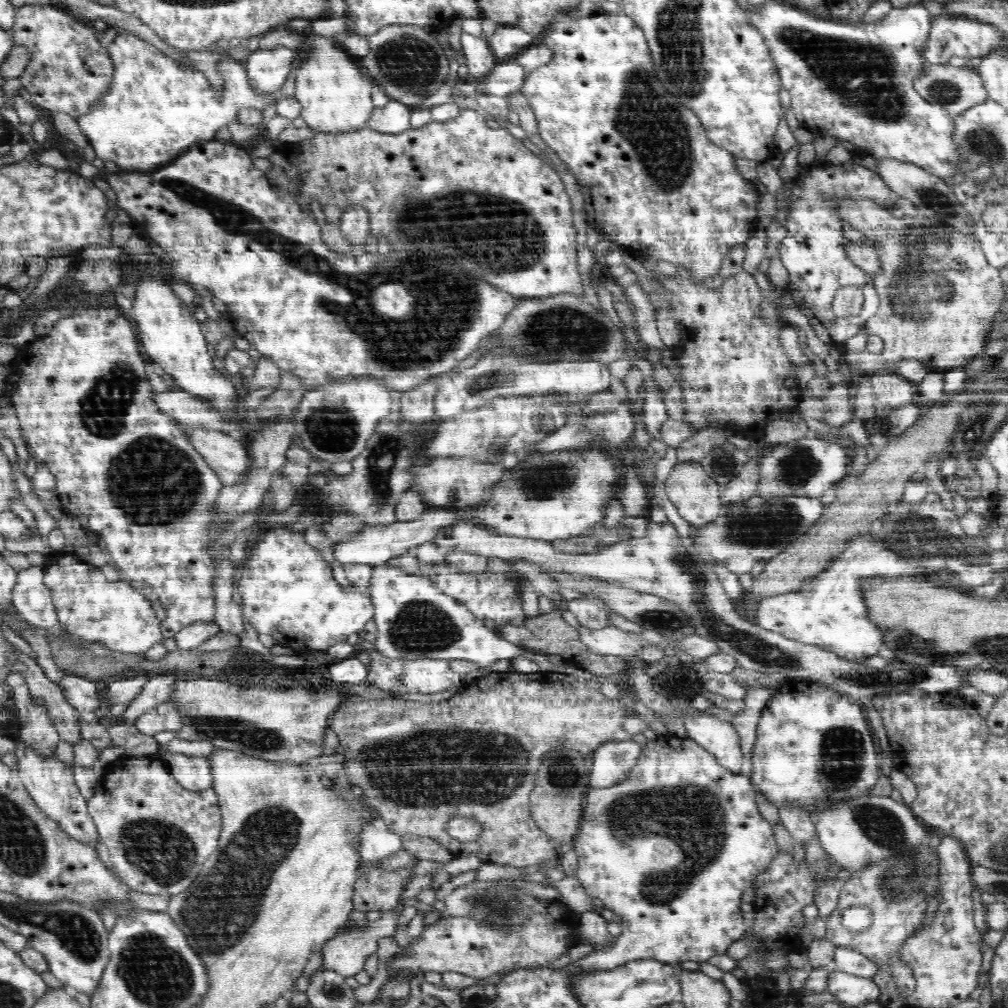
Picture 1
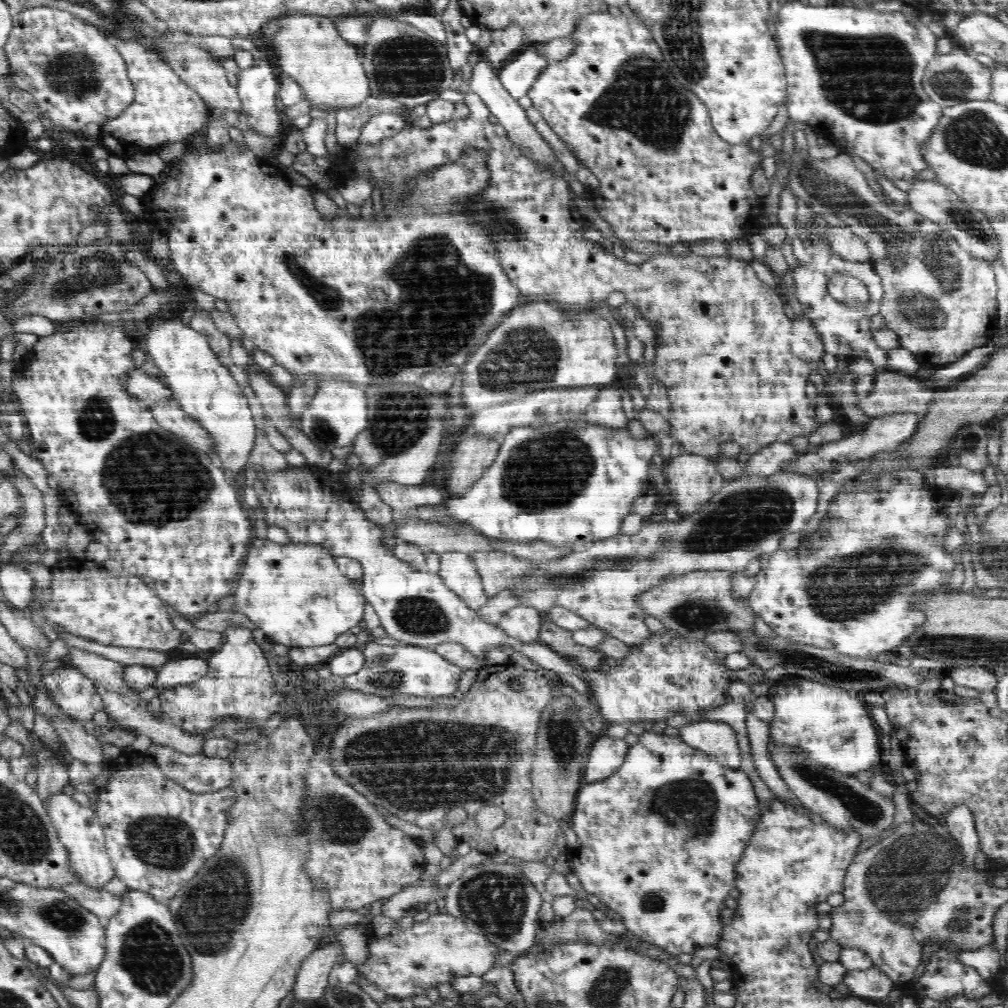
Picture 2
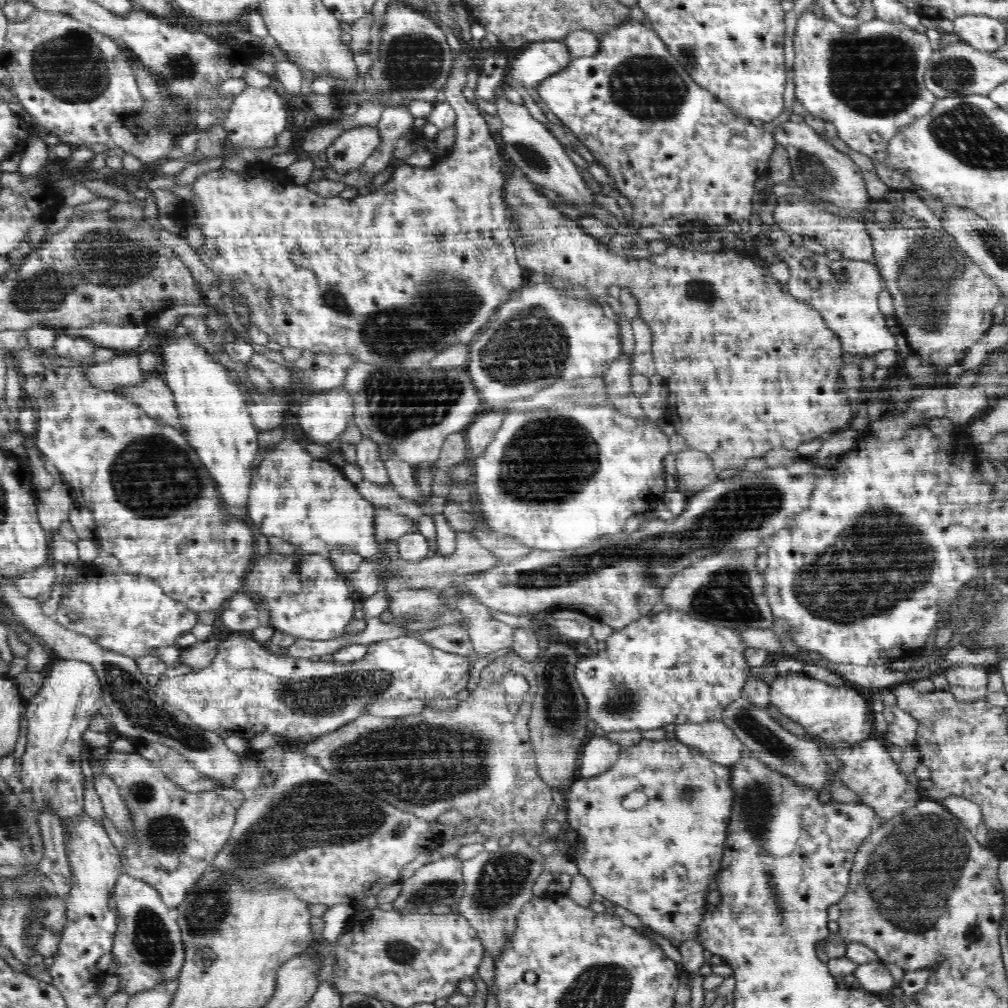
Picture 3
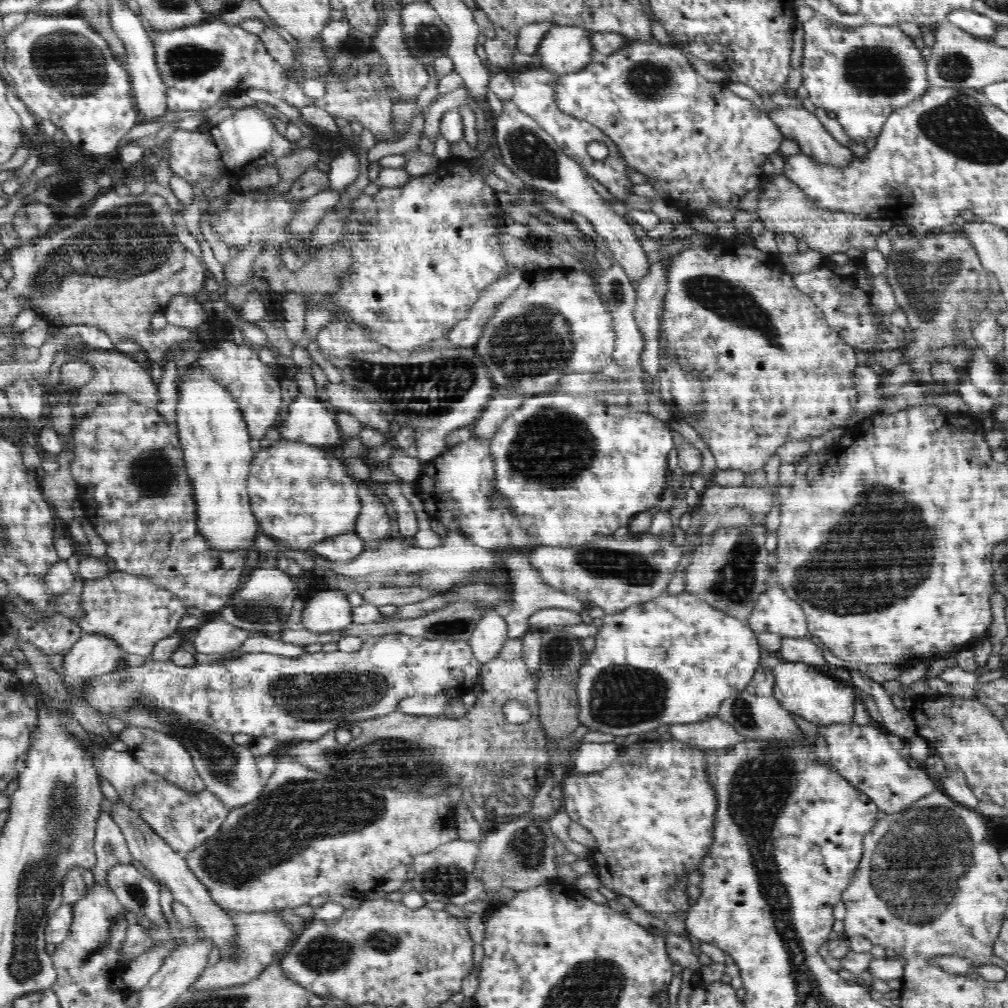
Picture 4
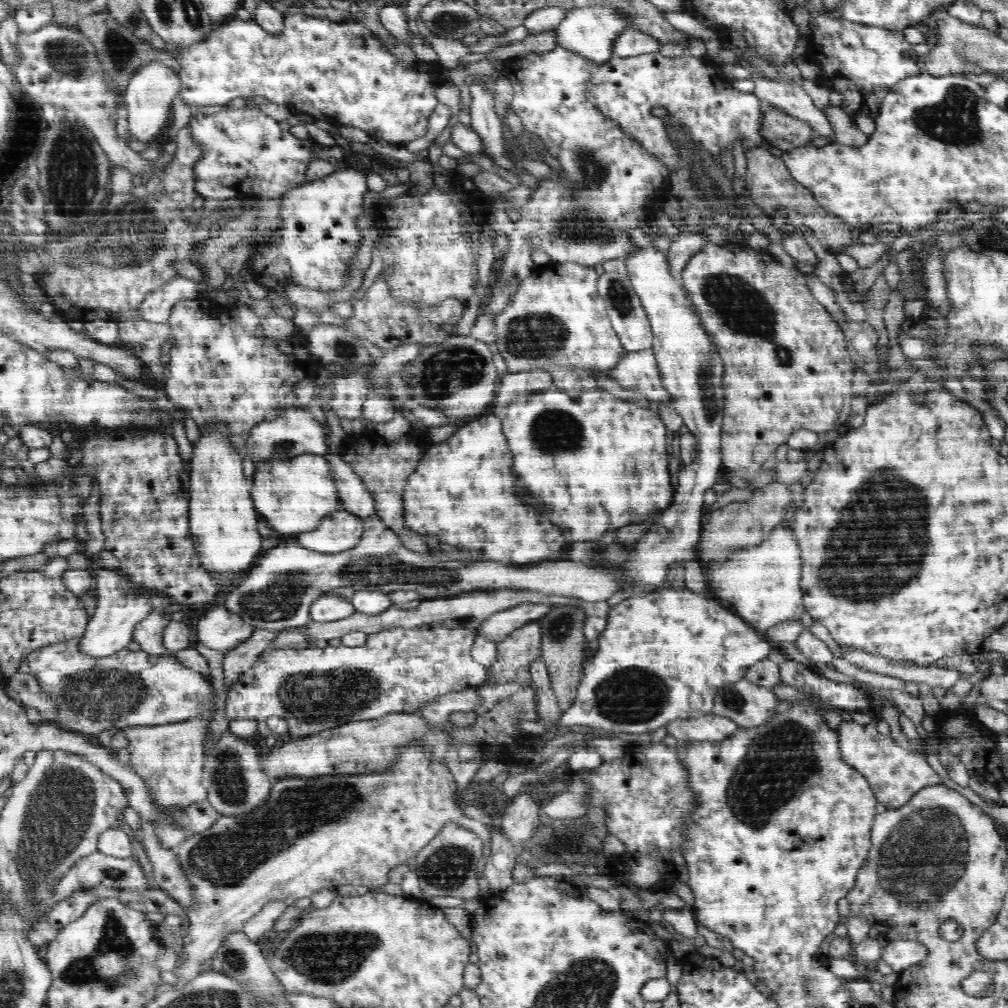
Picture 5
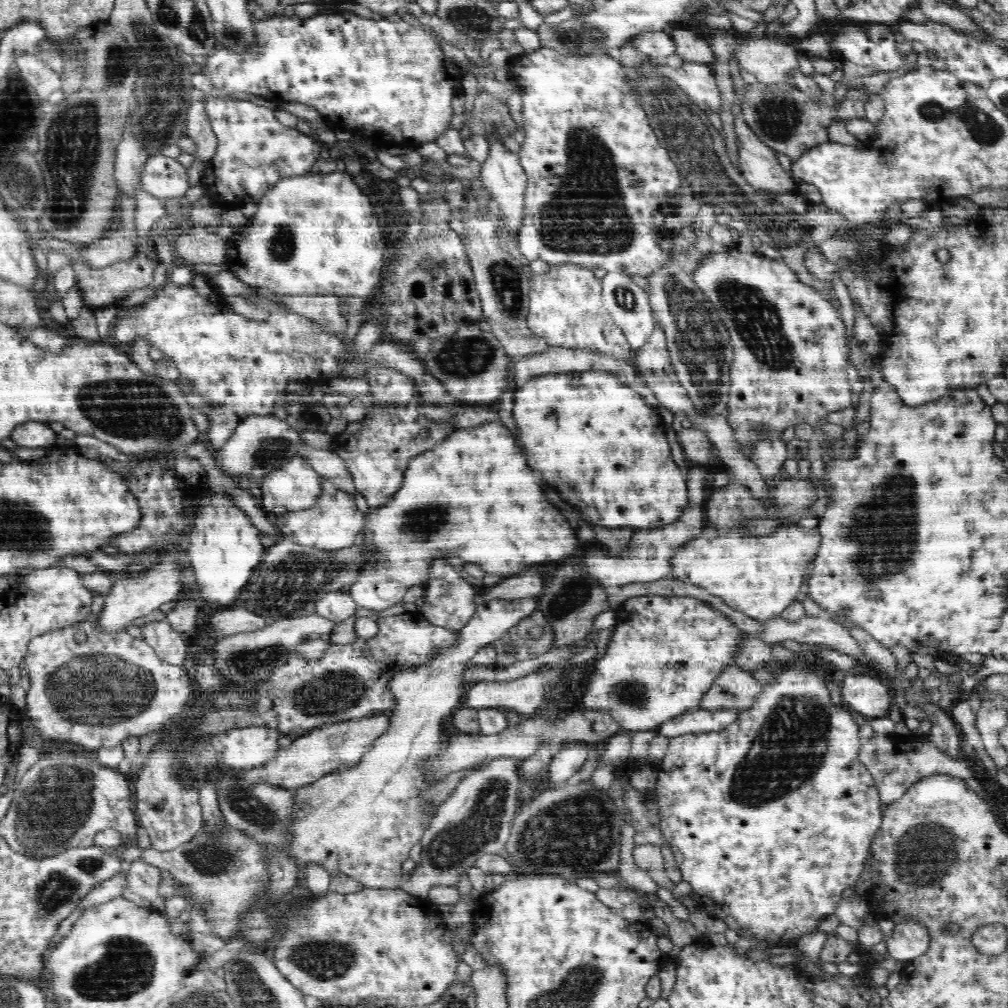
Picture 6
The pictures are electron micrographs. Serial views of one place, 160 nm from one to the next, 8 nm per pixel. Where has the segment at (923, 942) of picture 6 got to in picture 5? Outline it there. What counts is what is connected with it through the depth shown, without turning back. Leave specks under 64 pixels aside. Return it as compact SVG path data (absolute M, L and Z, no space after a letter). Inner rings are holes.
M914 940L890 941L881 952L882 961L897 974L923 962L926 956L927 948L920 941Z

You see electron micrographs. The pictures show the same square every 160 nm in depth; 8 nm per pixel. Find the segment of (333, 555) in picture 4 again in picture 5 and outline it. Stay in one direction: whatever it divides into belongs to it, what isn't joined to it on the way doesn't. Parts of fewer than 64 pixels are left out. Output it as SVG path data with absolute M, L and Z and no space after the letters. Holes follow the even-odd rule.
M338 506L320 521L318 528L300 534L298 542L310 551L337 554L355 548L364 530L362 518Z

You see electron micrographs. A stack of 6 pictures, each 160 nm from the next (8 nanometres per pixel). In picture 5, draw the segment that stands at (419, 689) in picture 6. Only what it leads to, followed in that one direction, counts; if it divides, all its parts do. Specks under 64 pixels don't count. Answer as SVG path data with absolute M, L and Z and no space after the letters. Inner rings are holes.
M524 603L513 606L500 612L494 612L486 621L478 628L477 634L496 642L504 640L514 630L525 626L532 621L539 622L550 605L543 603ZM414 742L410 746L406 746L400 756L396 758L397 762L394 771L384 773L354 773L354 774L336 774L336 775L320 775L310 779L304 778L284 778L276 780L273 783L272 790L266 804L260 806L242 818L234 818L232 816L221 815L221 817L214 823L212 828L204 830L204 832L196 832L189 834L186 838L174 847L175 858L179 864L179 870L183 874L183 878L189 882L191 886L191 902L193 905L186 910L189 920L189 933L183 937L183 948L177 954L180 959L176 965L176 976L184 982L194 981L198 976L205 973L203 970L203 963L211 962L215 956L215 952L220 948L220 945L228 934L234 931L242 931L243 924L256 916L262 906L270 900L284 900L288 904L293 903L300 898L311 897L314 892L322 890L322 888L334 888L337 886L367 886L373 888L375 886L382 886L388 883L388 872L398 864L405 864L414 858L419 850L422 850L426 844L430 844L430 840L436 838L436 834L440 834L440 830L448 824L453 822L457 826L461 826L466 830L471 830L474 834L482 837L482 840L489 842L491 840L490 826L476 821L462 813L462 810L456 805L455 794L458 791L454 777L450 773L448 766L440 763L440 760L431 760L425 752L423 752L423 744L421 742Z

